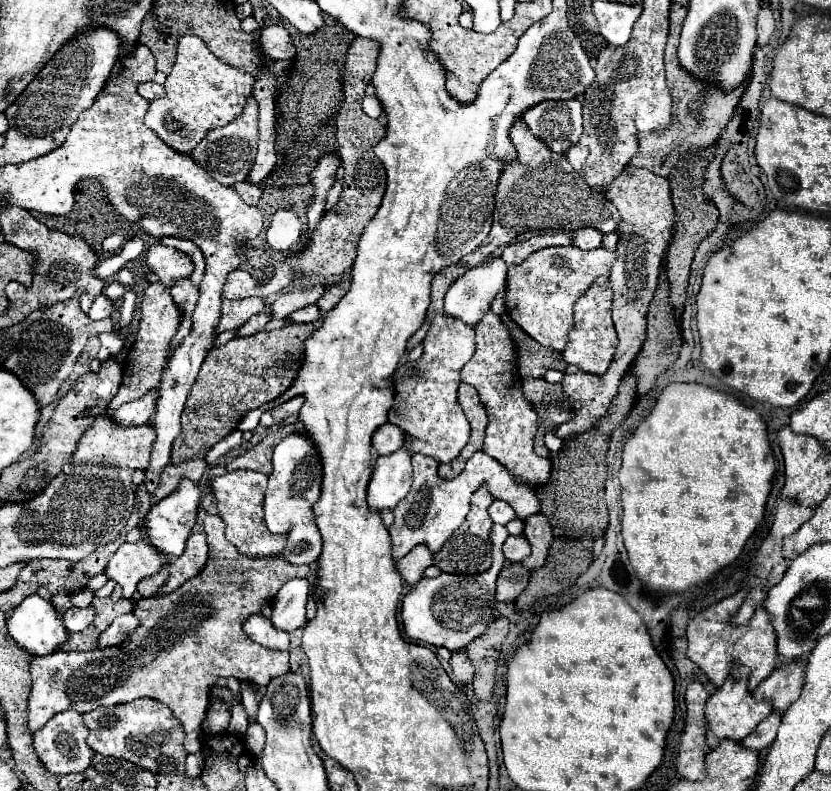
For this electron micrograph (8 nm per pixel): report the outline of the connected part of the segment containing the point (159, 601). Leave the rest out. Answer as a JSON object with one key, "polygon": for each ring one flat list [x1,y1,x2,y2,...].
{"polygon":[[208,515,204,519,204,531,208,537,208,563,200,575,182,583,174,593,162,597,140,599,134,603,134,615,138,617,138,629,130,633,126,645,110,645,106,649,94,651,60,651,46,657,34,657,30,663,32,673,32,693,28,697,28,729,40,729,50,717,60,711,74,709,78,713,92,711,100,705,114,707,120,703,130,703,138,697,158,699,168,705,174,717,178,717,186,733,198,731,202,717,206,717,206,699,214,687,214,677,234,675,240,681,252,681,260,687,268,685,270,679,290,671,289,653,266,649,250,641,242,629,246,617,258,615,266,603,272,603,280,587,296,577,308,577,310,565,290,565,282,557,250,559,236,551,232,543,224,537,224,521,218,515]]}

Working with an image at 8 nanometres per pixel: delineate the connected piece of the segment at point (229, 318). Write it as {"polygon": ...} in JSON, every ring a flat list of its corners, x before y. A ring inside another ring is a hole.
{"polygon":[[222,297,222,317,218,327,214,329,214,335,222,333,222,331,232,331,238,329,240,325,244,325,252,315,262,313,266,309,266,299,264,297,250,297,250,299,226,299]]}

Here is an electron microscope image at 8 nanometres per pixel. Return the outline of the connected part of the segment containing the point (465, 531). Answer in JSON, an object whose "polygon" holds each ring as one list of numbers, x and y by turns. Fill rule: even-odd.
{"polygon":[[482,485,482,489,478,489,472,495,472,509,470,509,468,517,452,533,452,537,446,541,446,545,434,555,434,565,442,573,468,573,468,575,474,575,474,573,482,573,482,571,490,569,490,565,492,565,492,541,490,541,492,519,488,515,488,507,490,507,492,501,494,501,494,497,486,489,486,485]]}

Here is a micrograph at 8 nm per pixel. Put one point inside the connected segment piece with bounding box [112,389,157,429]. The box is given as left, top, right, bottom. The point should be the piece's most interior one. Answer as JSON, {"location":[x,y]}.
{"location":[140,412]}

